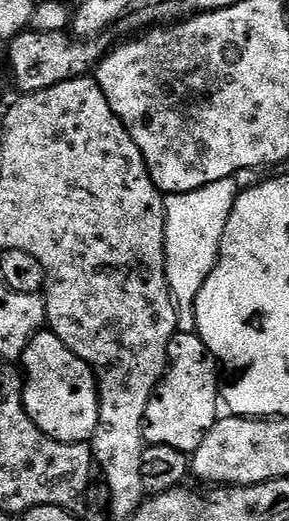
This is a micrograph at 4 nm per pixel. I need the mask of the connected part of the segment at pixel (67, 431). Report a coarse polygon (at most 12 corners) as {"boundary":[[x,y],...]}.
{"boundary":[[57,335],[25,348],[23,403],[58,442],[90,443],[99,383]]}

